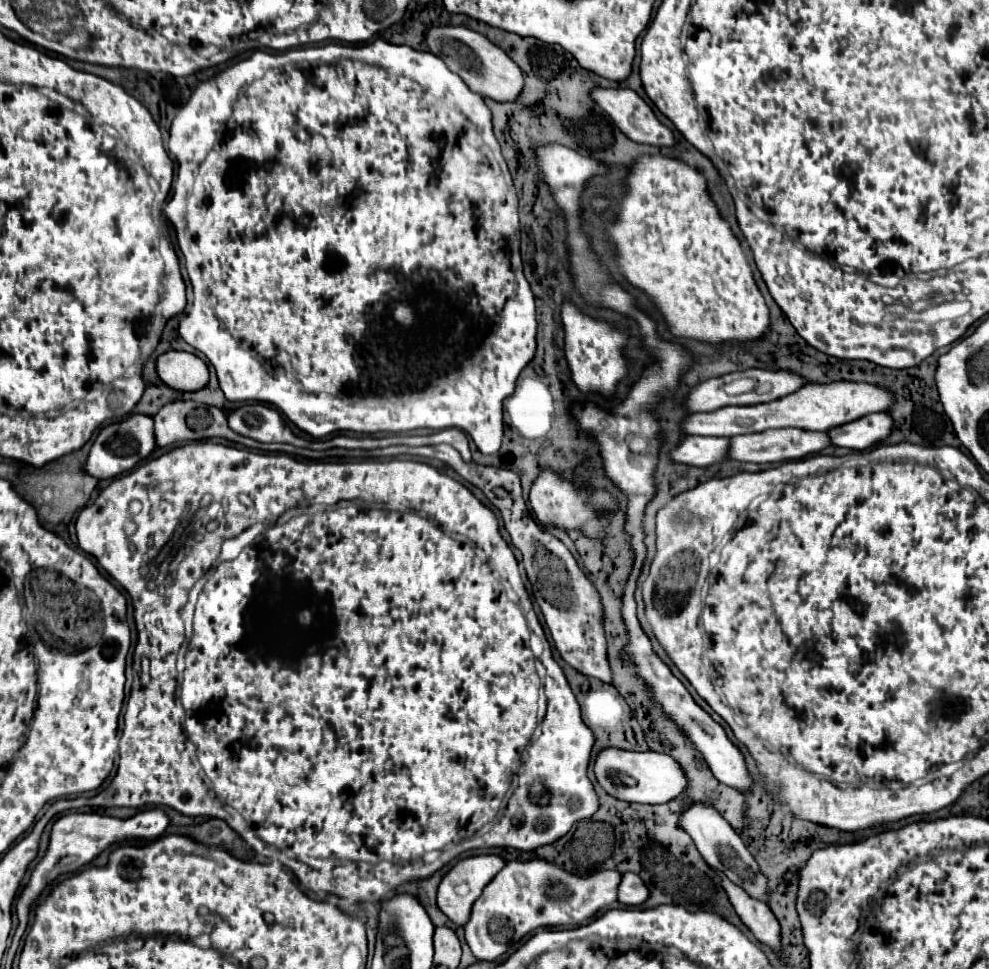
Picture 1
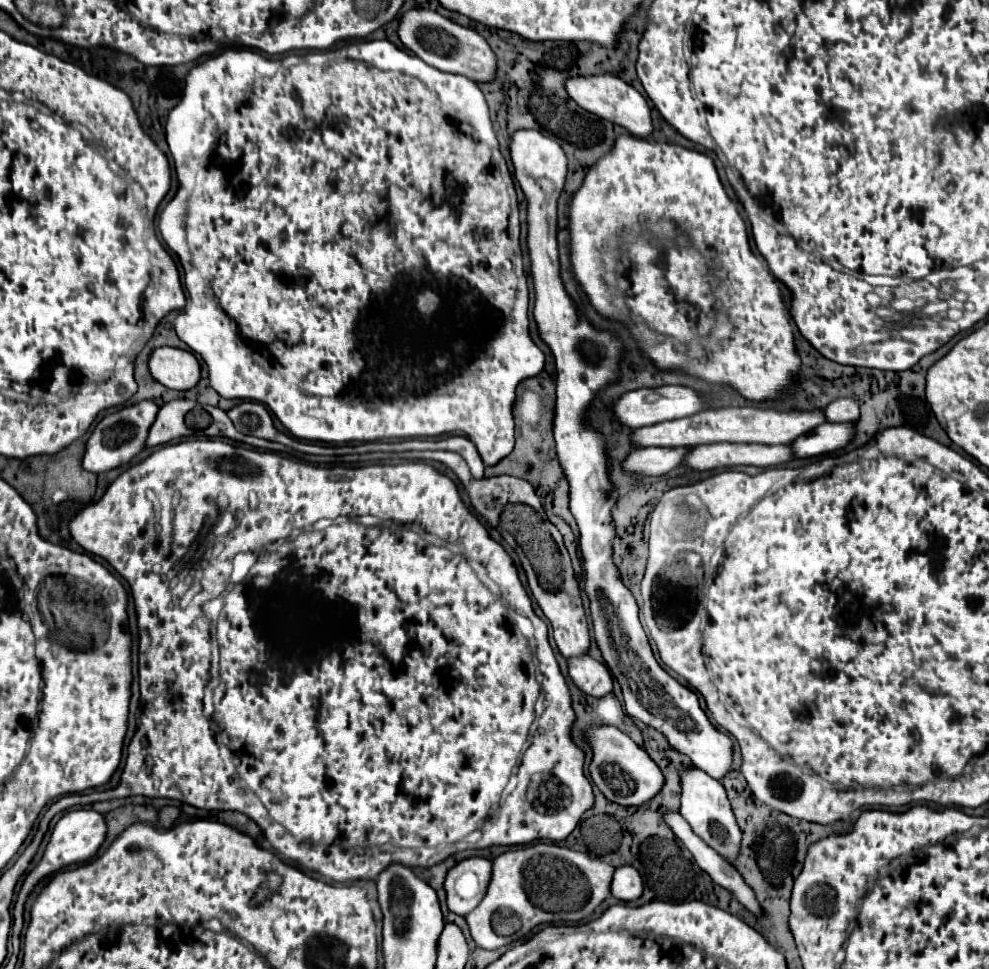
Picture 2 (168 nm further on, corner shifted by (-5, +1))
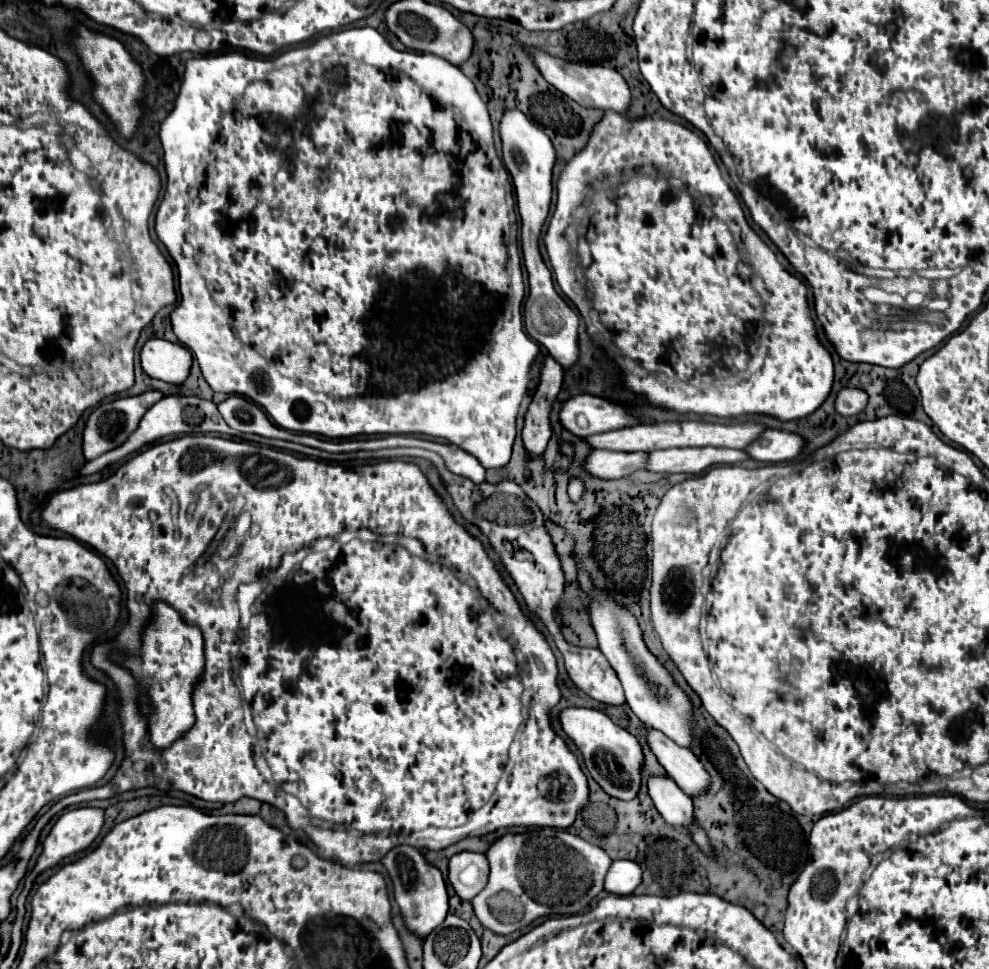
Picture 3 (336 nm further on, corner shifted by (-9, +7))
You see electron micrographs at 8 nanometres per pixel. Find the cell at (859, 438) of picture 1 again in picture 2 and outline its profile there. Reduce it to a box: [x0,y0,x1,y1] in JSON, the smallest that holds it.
[792,421,856,457]

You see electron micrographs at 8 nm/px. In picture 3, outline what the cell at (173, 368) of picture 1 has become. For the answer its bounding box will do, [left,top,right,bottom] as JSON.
[140,339,192,383]

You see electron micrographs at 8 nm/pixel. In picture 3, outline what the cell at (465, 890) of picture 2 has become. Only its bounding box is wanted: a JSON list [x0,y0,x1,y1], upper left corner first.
[448,853,488,901]

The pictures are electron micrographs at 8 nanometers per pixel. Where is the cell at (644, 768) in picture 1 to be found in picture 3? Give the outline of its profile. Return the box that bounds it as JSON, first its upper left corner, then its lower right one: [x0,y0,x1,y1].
[558,707,642,801]

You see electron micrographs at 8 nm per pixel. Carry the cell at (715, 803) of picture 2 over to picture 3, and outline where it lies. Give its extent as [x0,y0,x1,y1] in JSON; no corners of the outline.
[646,727,708,797]

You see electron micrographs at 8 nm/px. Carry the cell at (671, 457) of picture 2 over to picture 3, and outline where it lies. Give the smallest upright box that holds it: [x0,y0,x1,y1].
[582,451,648,479]

